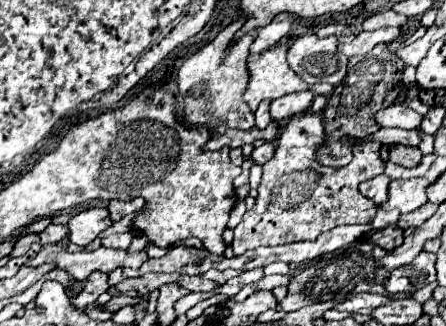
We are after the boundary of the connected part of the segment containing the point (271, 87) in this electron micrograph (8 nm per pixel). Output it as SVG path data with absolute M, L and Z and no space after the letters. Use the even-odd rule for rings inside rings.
M275 45L259 57L249 57L249 83L243 93L243 101L249 105L251 113L255 113L257 105L265 99L273 101L287 93L307 89L307 83L289 69L285 55L287 45Z

